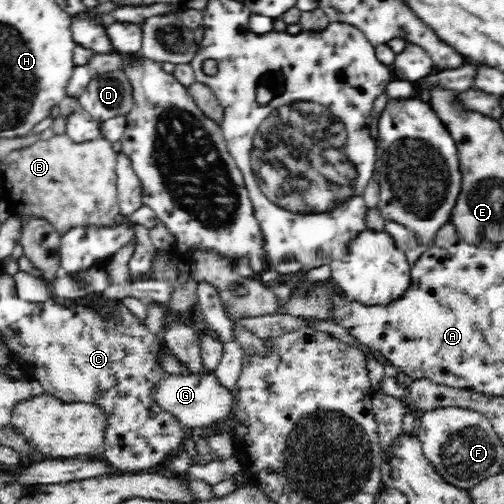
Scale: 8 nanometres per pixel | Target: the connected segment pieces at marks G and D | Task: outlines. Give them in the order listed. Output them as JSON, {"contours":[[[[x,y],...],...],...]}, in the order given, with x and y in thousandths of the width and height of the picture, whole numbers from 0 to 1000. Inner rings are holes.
{"contours":[[[[335,742],[321,746],[302,770],[298,770],[298,792],[317,808],[319,817],[337,821],[365,849],[405,849],[421,837],[444,831],[462,813],[464,784],[433,756],[425,744],[413,742]]],[[[218,141],[185,155],[155,194],[157,214],[187,240],[248,230],[264,208],[260,159],[246,141]]]]}

